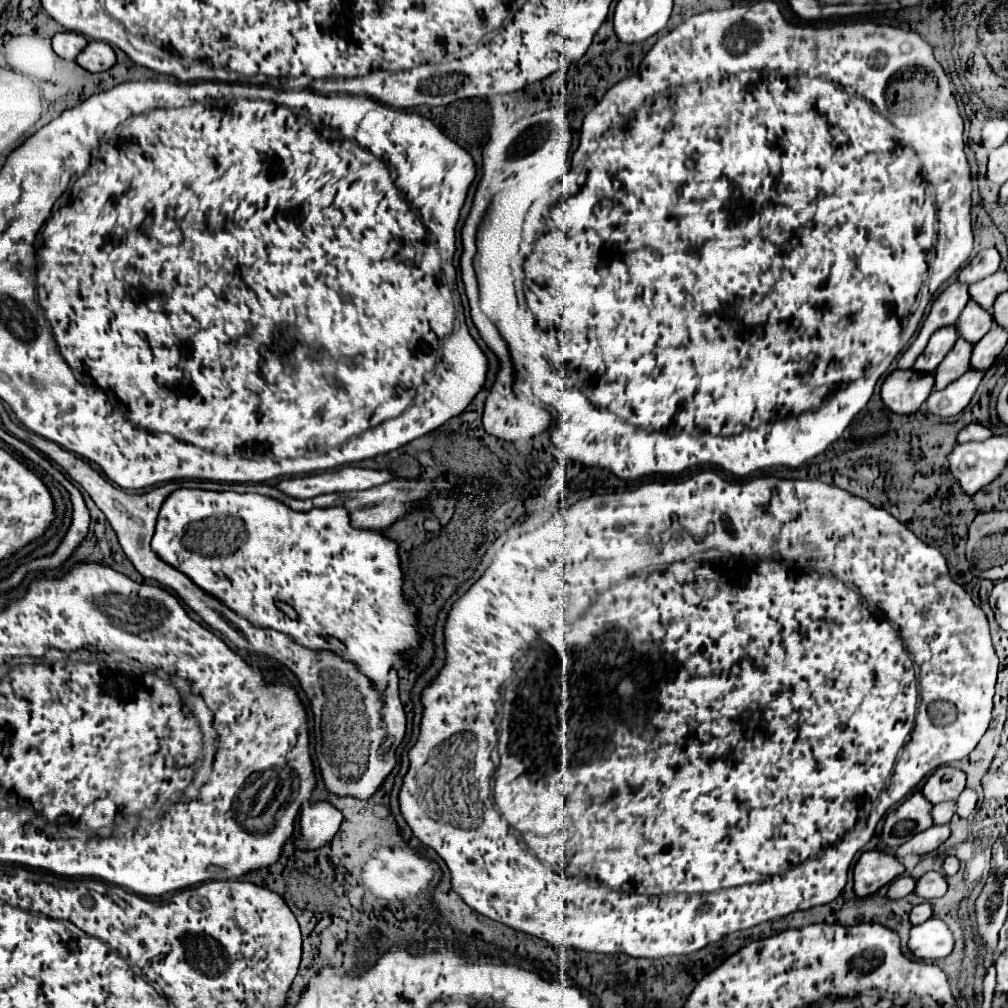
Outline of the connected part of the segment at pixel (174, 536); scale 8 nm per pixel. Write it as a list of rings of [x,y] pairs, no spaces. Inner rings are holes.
[[[179,488],[171,492],[161,506],[151,548],[159,558],[187,574],[197,586],[245,616],[251,624],[275,628],[293,636],[307,648],[333,650],[345,660],[355,662],[359,670],[373,680],[377,690],[387,686],[387,674],[391,668],[405,664],[401,654],[419,646],[417,630],[413,626],[417,610],[411,608],[401,592],[403,574],[399,568],[397,544],[375,530],[351,528],[349,516],[343,508],[295,512],[261,494]],[[287,606],[295,610],[295,620],[287,616]],[[325,636],[337,638],[341,648],[329,646]]]

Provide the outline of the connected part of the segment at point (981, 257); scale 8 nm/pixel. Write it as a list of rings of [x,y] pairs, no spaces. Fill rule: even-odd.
[[[995,248],[983,250],[959,272],[959,282],[967,284],[967,286],[975,284],[975,282],[995,274],[999,270],[999,262],[1001,262],[1001,256]]]

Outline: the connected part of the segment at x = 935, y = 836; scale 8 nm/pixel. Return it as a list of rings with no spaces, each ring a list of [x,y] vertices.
[[[931,826],[925,832],[919,832],[917,836],[913,836],[907,844],[899,846],[895,850],[895,856],[901,860],[907,854],[927,854],[927,852],[933,852],[947,838],[949,838],[949,826]]]

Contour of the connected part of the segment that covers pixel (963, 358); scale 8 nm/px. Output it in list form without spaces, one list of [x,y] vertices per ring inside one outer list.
[[[959,338],[955,342],[955,346],[943,358],[939,368],[935,368],[935,388],[933,390],[943,390],[947,384],[951,384],[953,380],[957,380],[959,376],[963,376],[969,370],[971,348],[973,348],[973,344],[969,344],[963,338]]]

